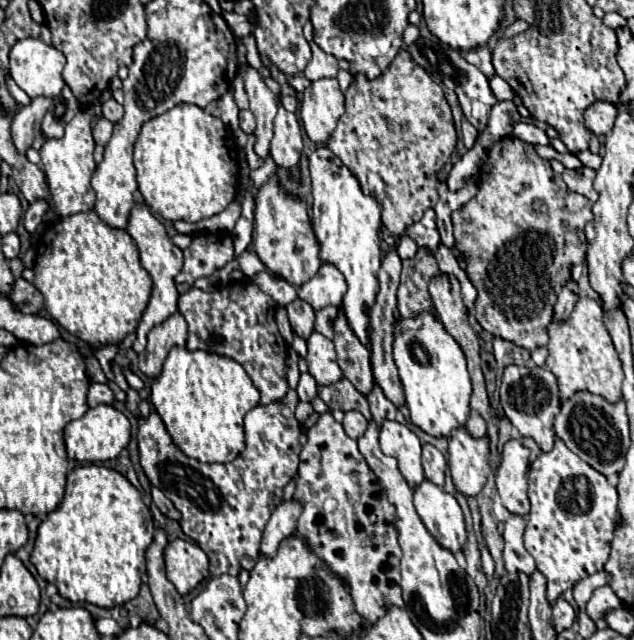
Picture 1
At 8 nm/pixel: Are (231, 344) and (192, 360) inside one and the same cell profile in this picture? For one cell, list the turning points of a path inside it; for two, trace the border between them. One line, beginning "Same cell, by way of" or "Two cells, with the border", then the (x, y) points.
Two cells, with the border (185, 346), (192, 351), (201, 349), (235, 359), (244, 367), (259, 392)

